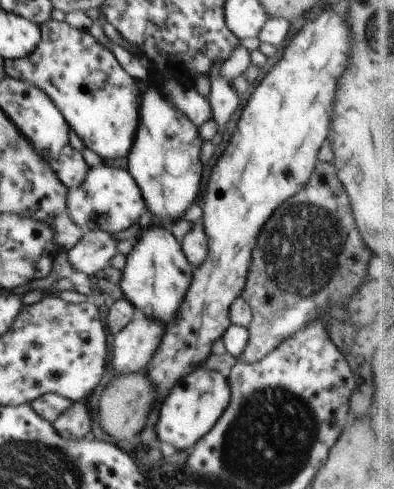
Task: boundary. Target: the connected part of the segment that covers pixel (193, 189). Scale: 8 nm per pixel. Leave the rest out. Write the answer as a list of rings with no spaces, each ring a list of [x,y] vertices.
[[[136,80],[141,90],[141,104],[139,104],[139,128],[133,142],[133,148],[127,157],[127,170],[135,179],[138,188],[141,189],[146,208],[151,212],[152,225],[165,226],[169,222],[181,220],[183,214],[191,204],[197,202],[197,196],[201,192],[201,160],[199,160],[199,127],[177,110],[162,92],[152,86],[149,80]]]

